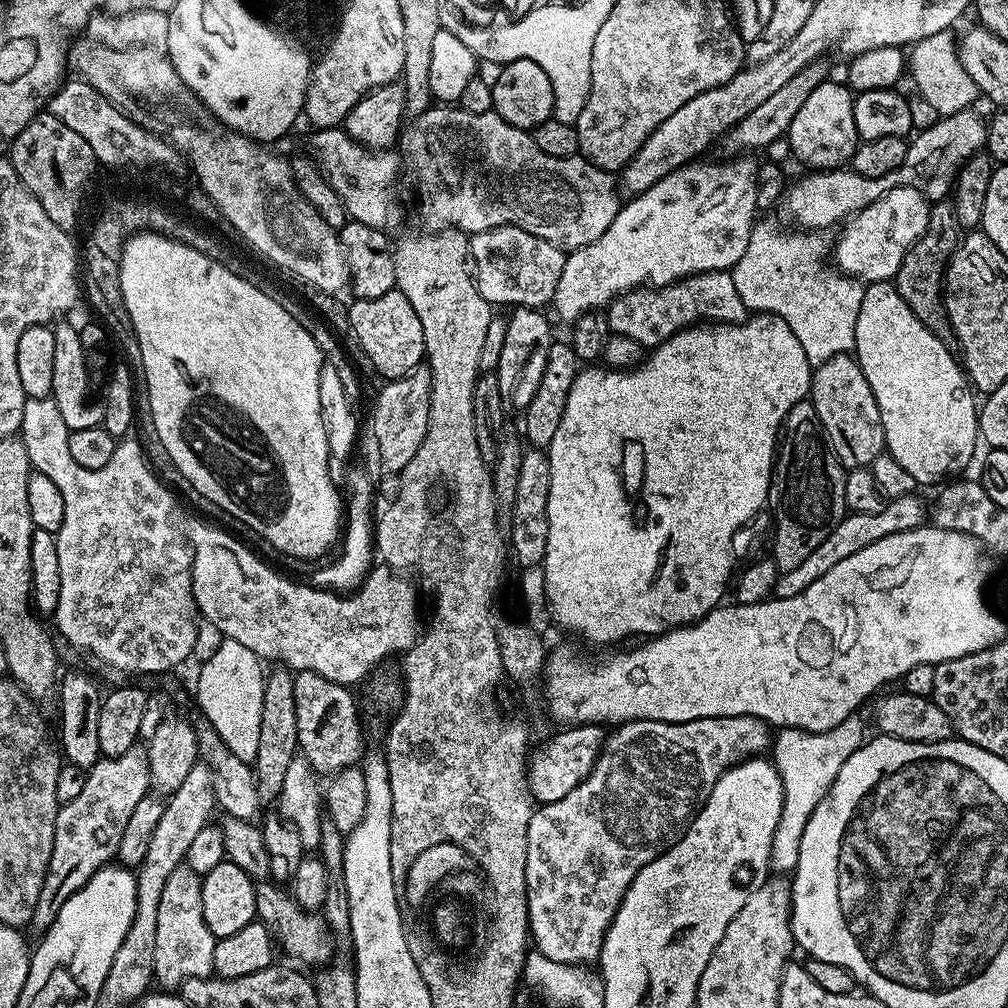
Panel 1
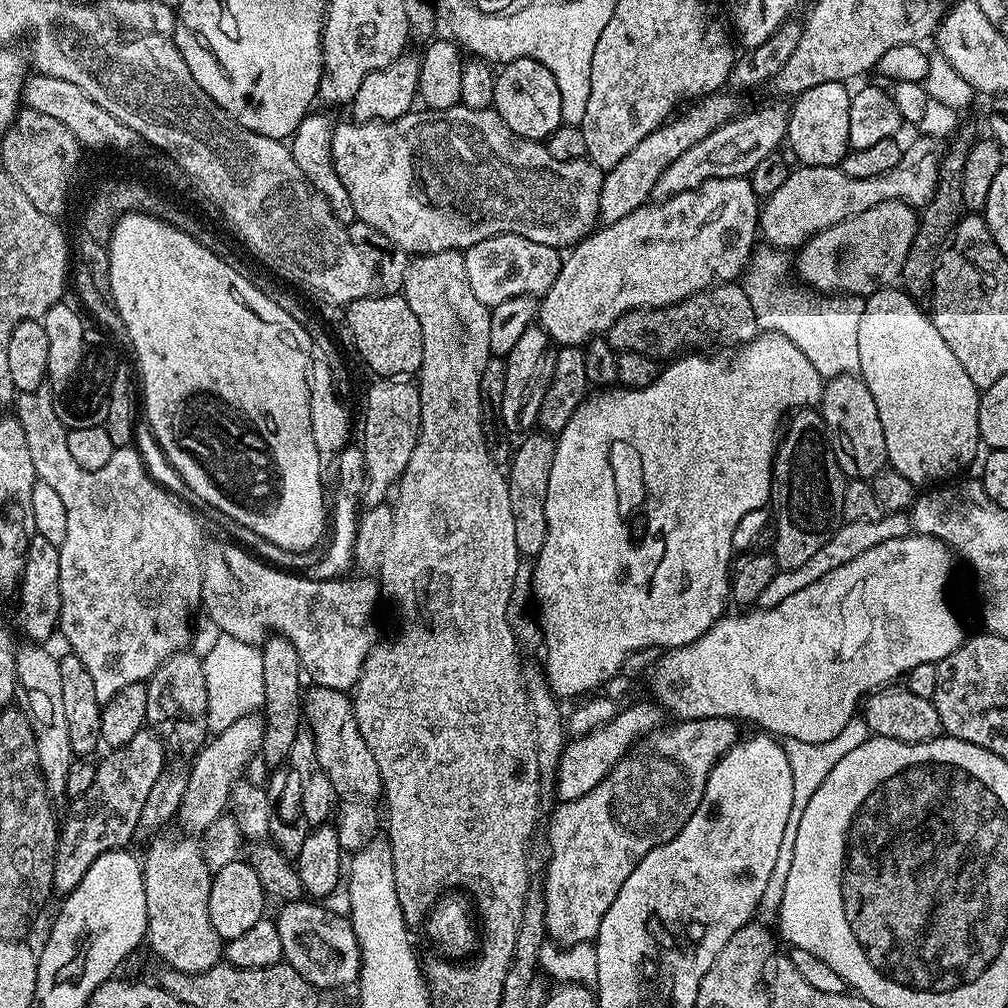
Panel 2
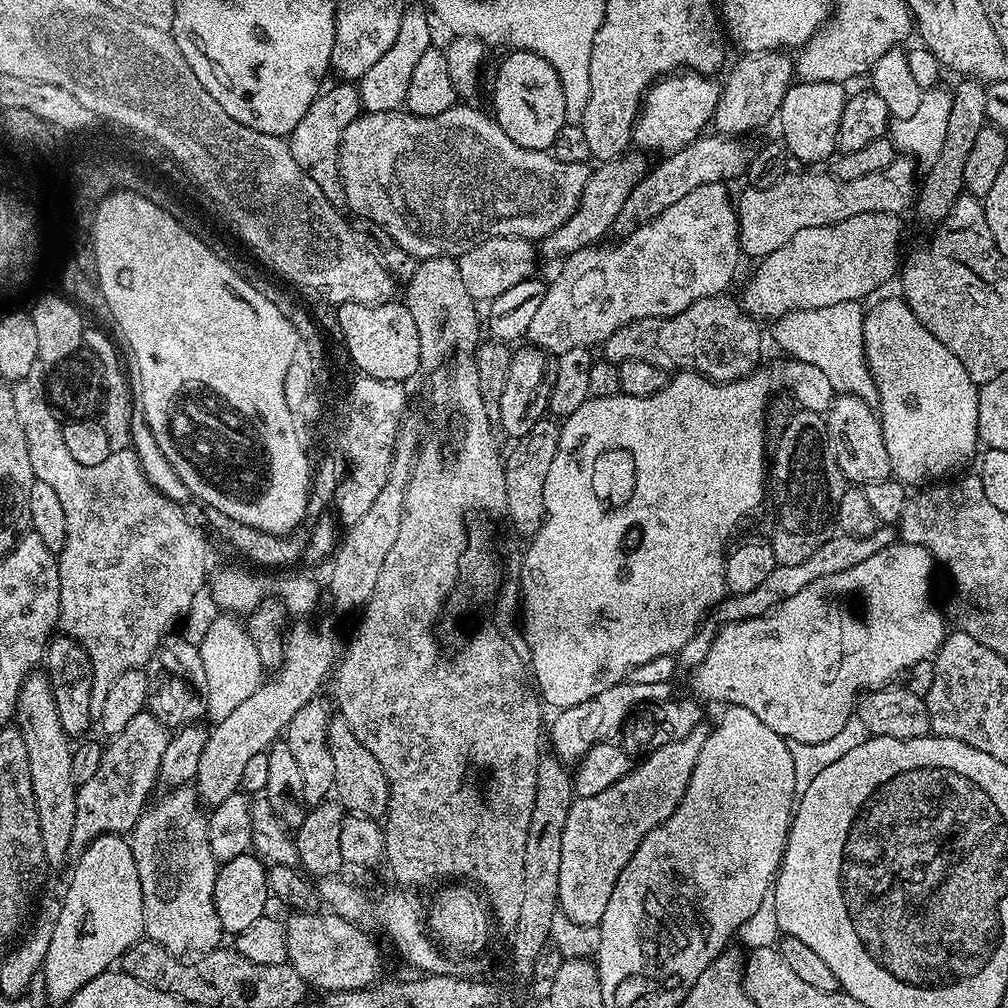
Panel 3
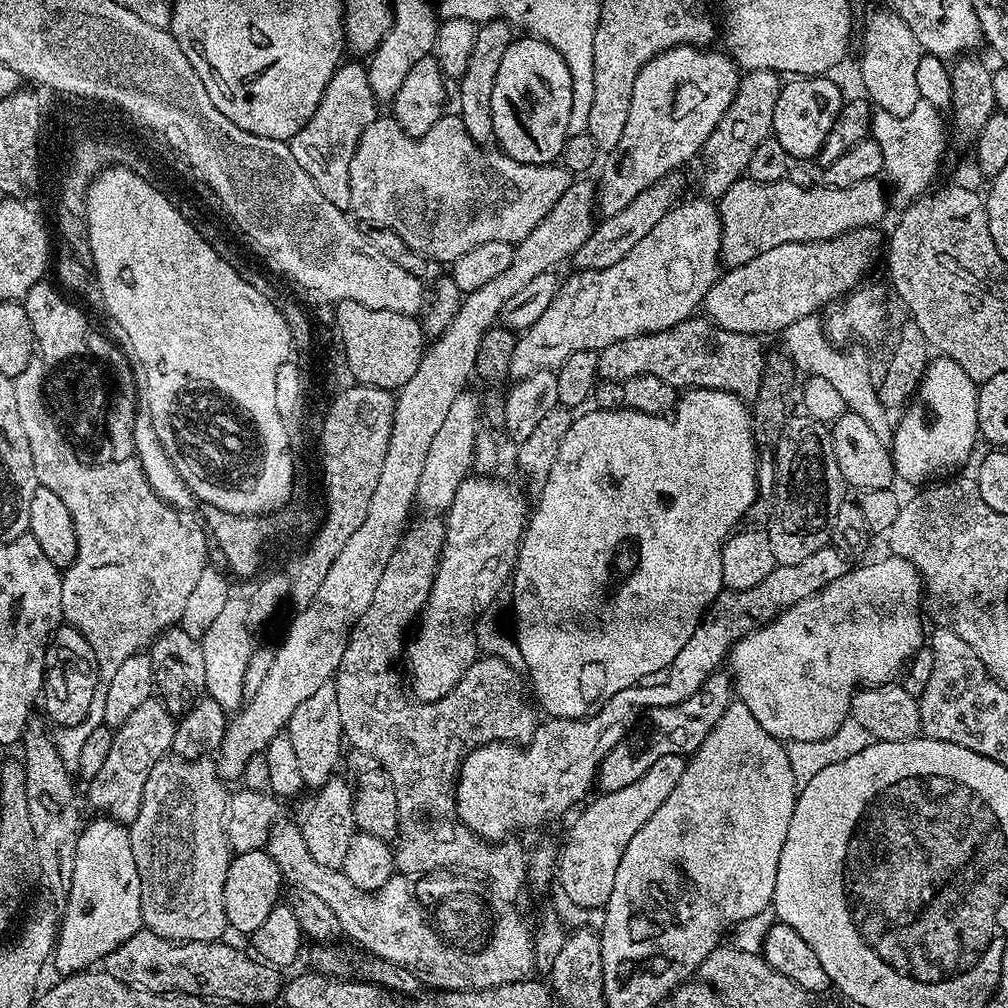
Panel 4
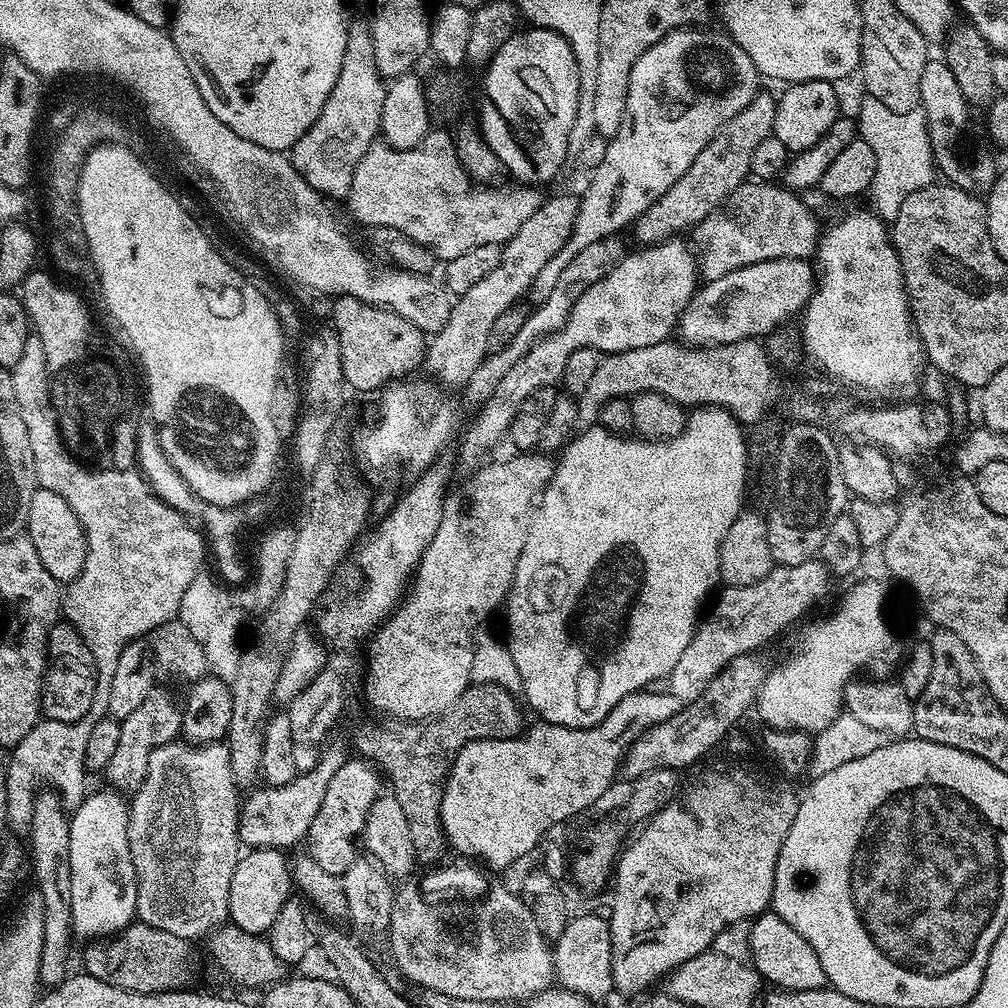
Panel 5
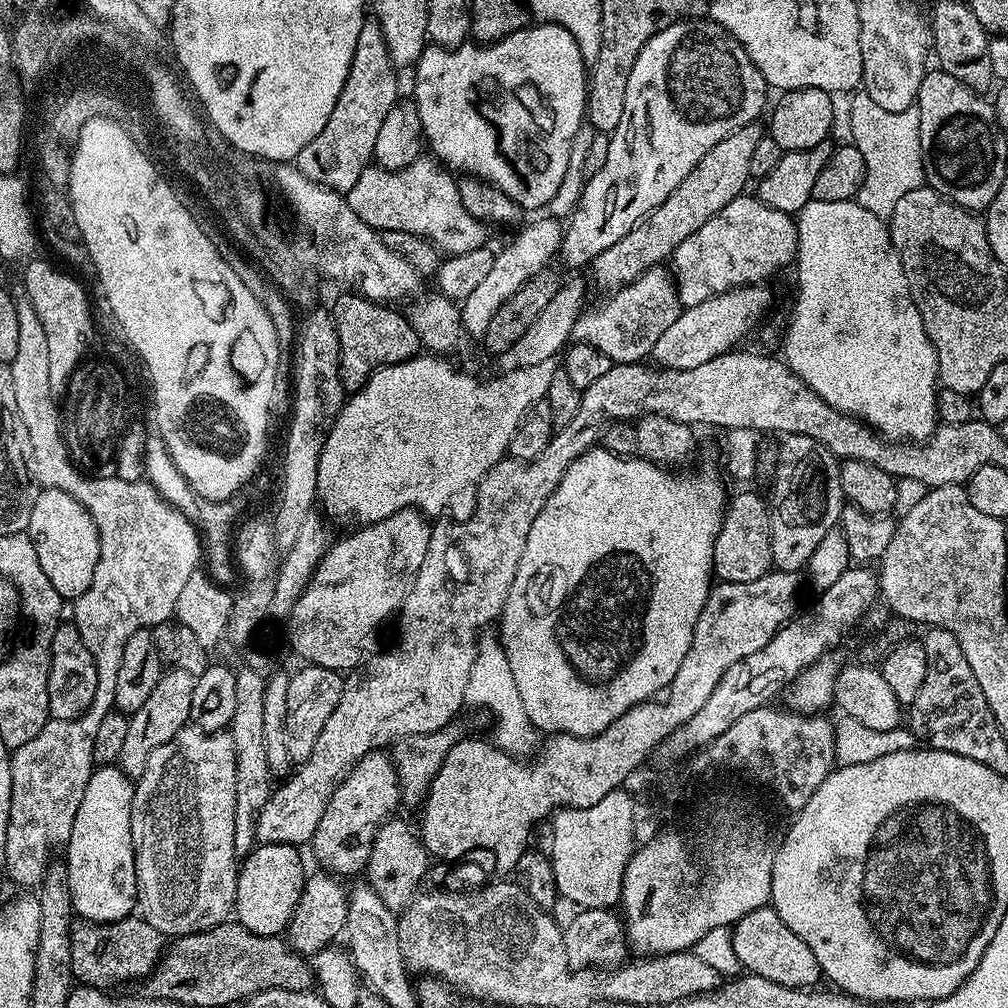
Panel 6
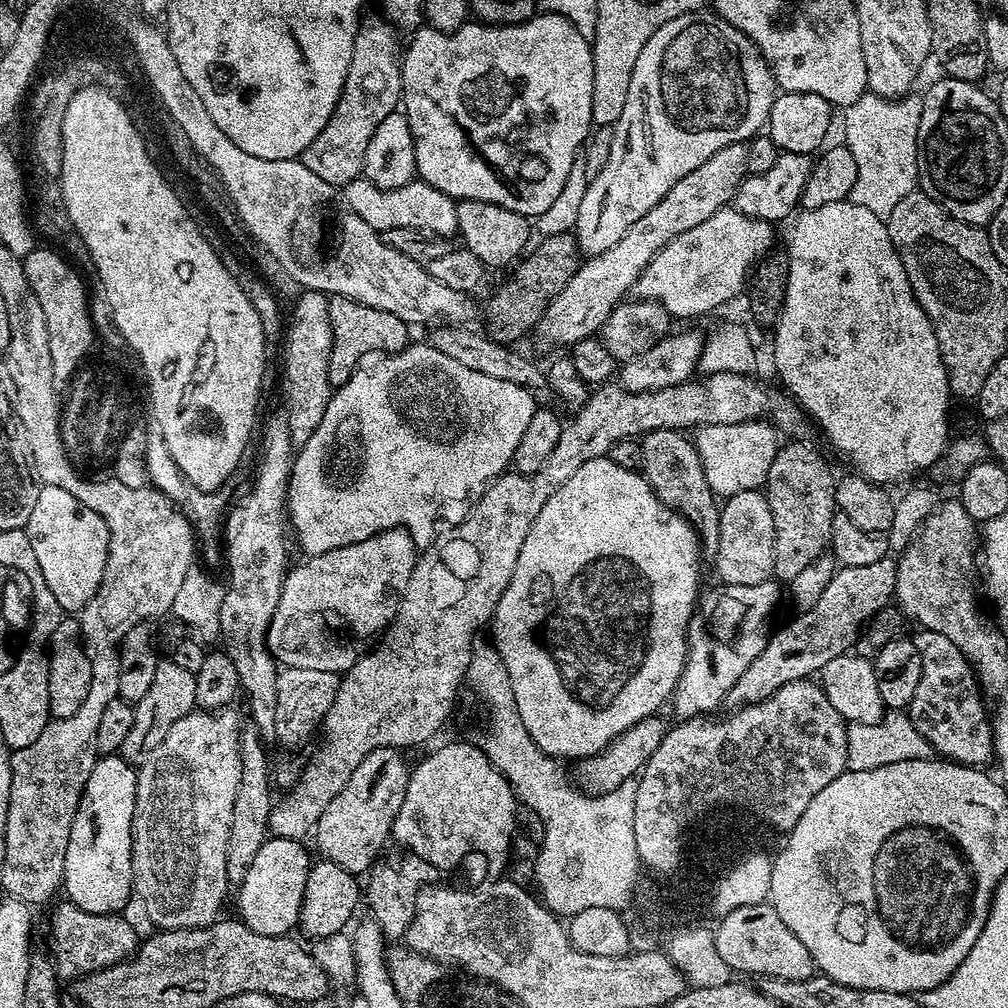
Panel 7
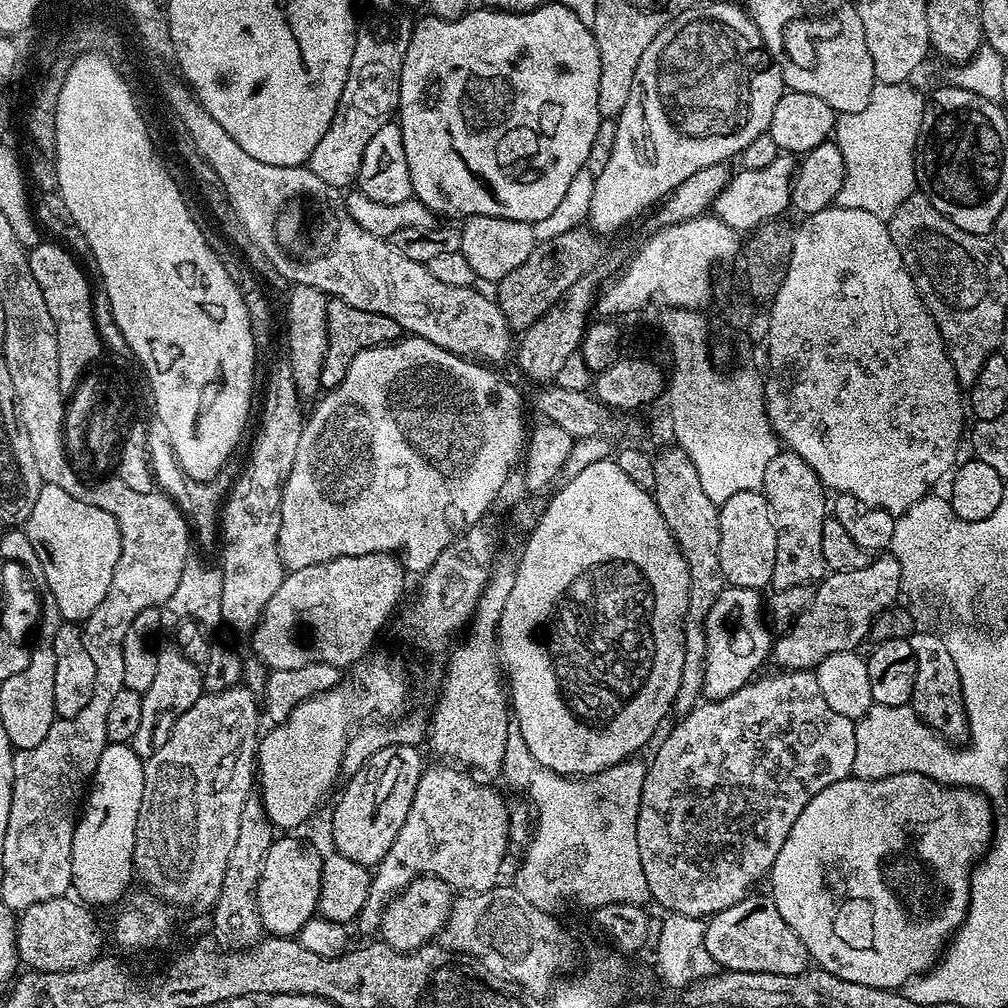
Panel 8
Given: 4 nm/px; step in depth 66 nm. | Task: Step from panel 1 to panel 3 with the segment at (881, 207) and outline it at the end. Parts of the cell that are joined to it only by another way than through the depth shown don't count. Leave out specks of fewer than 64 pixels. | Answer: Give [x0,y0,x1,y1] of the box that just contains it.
[742,212,902,322]

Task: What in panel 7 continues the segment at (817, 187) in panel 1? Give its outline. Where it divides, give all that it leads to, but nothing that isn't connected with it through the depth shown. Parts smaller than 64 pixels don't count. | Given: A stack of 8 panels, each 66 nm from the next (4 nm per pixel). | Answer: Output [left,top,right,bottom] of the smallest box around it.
[634,206,776,320]

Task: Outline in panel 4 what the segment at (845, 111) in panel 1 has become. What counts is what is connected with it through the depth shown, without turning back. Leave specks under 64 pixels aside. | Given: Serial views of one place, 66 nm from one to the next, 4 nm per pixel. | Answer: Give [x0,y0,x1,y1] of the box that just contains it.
[772,75,845,161]

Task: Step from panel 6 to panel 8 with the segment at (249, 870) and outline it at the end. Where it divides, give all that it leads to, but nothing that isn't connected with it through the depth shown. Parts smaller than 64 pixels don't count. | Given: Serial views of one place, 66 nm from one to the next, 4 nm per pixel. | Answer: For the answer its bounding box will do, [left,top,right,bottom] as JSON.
[256,834,324,937]

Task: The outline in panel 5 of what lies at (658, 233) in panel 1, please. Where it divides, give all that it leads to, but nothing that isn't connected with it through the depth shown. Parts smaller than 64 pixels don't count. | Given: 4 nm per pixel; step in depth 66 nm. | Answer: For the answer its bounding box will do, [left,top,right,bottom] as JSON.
[464,238,698,459]

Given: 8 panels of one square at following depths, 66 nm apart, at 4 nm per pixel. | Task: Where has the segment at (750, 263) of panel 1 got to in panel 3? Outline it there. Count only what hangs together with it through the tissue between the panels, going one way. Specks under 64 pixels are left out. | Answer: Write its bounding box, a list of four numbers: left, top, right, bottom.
[771,300,879,406]

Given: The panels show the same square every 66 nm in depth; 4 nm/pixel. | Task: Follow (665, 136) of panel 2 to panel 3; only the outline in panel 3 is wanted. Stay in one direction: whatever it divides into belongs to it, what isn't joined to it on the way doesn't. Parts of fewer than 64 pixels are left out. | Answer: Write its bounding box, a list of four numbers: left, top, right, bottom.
[538,155,650,261]

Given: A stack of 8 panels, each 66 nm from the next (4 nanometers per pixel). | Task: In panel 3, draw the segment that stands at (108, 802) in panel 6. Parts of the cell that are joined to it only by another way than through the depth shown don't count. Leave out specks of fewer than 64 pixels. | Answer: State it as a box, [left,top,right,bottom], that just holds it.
[42,835,144,1002]

